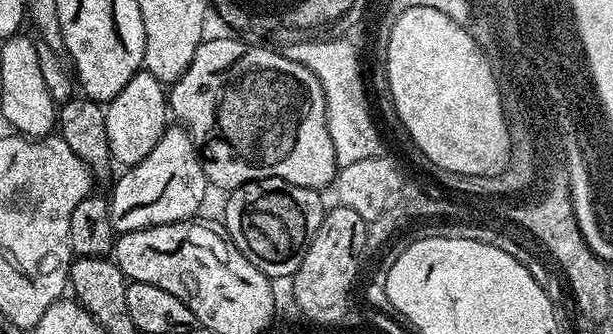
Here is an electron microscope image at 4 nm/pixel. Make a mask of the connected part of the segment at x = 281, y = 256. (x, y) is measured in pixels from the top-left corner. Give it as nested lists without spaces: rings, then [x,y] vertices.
[[[257,178],[253,182],[244,182],[228,195],[225,202],[225,218],[223,225],[230,240],[238,246],[243,254],[257,269],[261,269],[270,280],[288,279],[296,274],[299,264],[305,255],[305,247],[309,239],[325,219],[326,203],[321,203],[322,195],[311,188],[303,188],[299,184],[287,184],[282,178]]]

